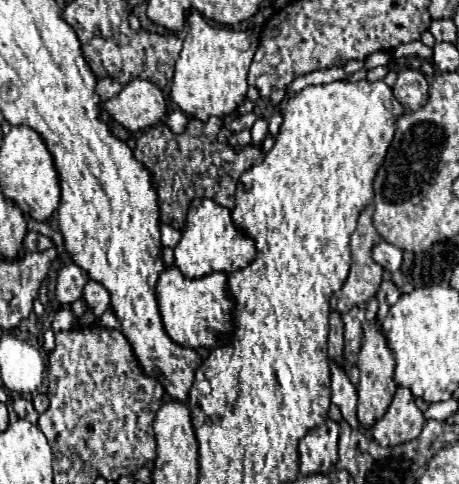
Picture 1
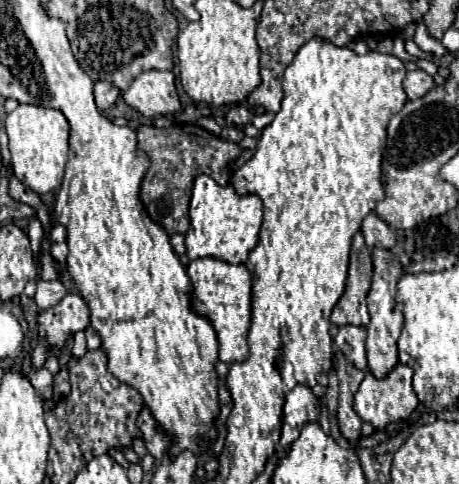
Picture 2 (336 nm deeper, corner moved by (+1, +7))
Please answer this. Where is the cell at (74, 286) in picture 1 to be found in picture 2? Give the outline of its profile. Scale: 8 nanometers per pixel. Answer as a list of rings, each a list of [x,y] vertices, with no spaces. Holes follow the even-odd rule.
[[[37,279],[37,291],[35,291],[35,303],[39,309],[49,309],[53,305],[57,305],[63,295],[65,295],[65,287],[61,281],[43,281],[43,279]]]

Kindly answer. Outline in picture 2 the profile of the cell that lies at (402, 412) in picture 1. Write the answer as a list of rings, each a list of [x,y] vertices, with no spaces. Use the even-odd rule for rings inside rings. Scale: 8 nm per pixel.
[[[397,363],[383,379],[373,377],[373,373],[367,371],[365,379],[359,385],[359,391],[355,393],[355,403],[353,403],[355,413],[361,417],[361,421],[371,423],[375,429],[385,429],[393,421],[407,419],[419,403],[413,387],[411,387],[411,377],[413,377],[413,369],[403,363]]]

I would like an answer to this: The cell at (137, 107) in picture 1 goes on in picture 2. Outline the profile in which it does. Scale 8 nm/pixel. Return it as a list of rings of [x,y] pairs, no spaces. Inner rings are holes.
[[[143,71],[123,93],[123,99],[149,119],[181,109],[175,75],[171,71]]]

